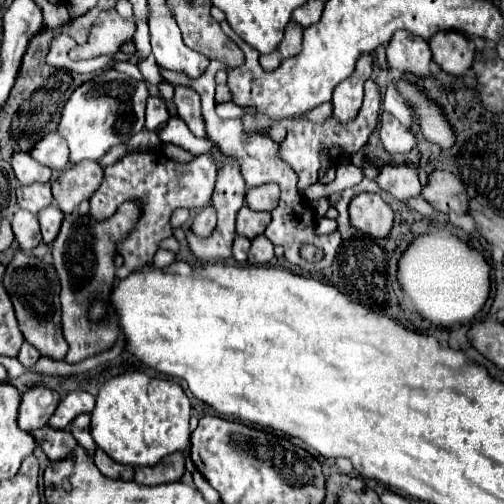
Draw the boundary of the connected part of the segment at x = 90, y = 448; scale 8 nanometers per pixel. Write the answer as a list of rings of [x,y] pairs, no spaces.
[[[82,413],[80,417],[76,417],[70,425],[70,431],[74,435],[74,439],[88,451],[90,457],[94,457],[94,451],[96,451],[96,443],[94,439],[90,437],[90,413]]]

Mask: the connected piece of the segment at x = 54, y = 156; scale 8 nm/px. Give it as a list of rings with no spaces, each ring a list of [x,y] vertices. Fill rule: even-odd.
[[[46,133],[36,143],[36,149],[32,149],[32,157],[42,165],[50,167],[52,171],[64,171],[70,163],[68,155],[70,155],[68,145],[58,133]]]

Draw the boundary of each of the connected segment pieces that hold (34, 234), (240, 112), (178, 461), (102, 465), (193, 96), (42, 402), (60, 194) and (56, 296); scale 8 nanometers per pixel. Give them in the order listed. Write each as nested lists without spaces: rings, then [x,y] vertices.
[[[16,211],[12,217],[12,231],[14,231],[14,239],[16,243],[24,249],[24,251],[32,251],[40,241],[40,227],[38,227],[38,219],[36,215],[28,213],[28,211]]]
[[[224,103],[224,105],[218,105],[216,107],[216,113],[222,117],[222,119],[228,119],[228,117],[244,117],[244,115],[256,115],[256,109],[252,107],[240,107],[236,103]]]
[[[172,453],[160,465],[152,467],[136,467],[134,481],[140,485],[160,485],[160,483],[174,483],[180,481],[184,475],[184,461],[188,453]]]
[[[102,449],[96,451],[94,461],[96,461],[96,467],[98,467],[106,477],[112,477],[112,479],[120,479],[122,473],[126,471],[126,465],[120,465],[120,463],[112,461],[112,459],[102,451]]]
[[[179,85],[174,87],[173,100],[178,105],[178,117],[182,117],[186,121],[190,131],[196,137],[206,137],[204,119],[202,119],[202,113],[200,113],[200,97],[198,97],[198,93],[191,88]]]
[[[34,387],[28,389],[22,395],[22,403],[18,409],[18,427],[24,431],[32,431],[38,427],[44,427],[52,413],[58,407],[58,393],[46,387]]]
[[[80,161],[66,169],[56,181],[52,181],[52,195],[62,213],[72,213],[78,205],[88,199],[104,177],[104,169],[96,161]]]
[[[16,251],[12,261],[6,265],[4,287],[14,303],[16,319],[20,323],[24,339],[32,343],[40,351],[40,355],[62,361],[68,351],[68,343],[62,335],[62,325],[60,325],[60,281],[54,267],[34,257],[32,253]]]

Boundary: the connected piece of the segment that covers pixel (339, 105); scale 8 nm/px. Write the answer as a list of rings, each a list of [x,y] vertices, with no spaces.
[[[360,57],[356,63],[356,73],[348,77],[348,81],[342,81],[332,95],[332,105],[334,105],[334,117],[340,123],[350,123],[362,105],[364,97],[364,81],[370,77],[372,71],[372,57]]]

